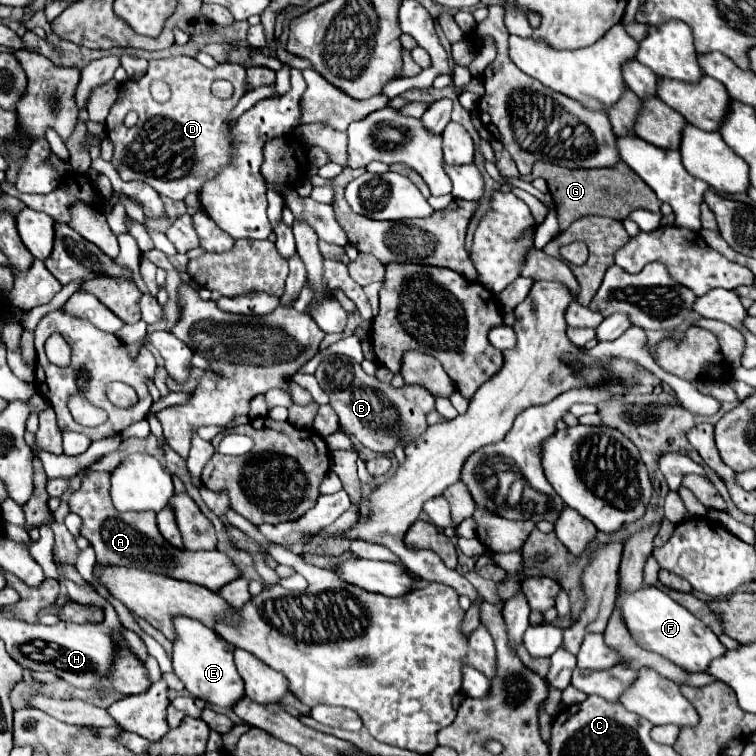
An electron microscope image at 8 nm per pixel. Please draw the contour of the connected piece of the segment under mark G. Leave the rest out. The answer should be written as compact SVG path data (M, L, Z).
M536 162L532 168L532 178L544 178L548 182L550 194L556 204L556 214L560 222L558 234L562 234L574 220L582 216L608 216L616 220L626 220L630 212L644 208L652 212L660 212L660 200L652 192L652 188L646 186L646 182L632 172L630 166L624 162L618 162L610 168L594 168L594 170L568 170L556 164L548 162Z

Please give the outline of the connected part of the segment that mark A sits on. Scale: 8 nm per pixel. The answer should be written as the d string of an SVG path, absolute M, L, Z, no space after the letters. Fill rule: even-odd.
M86 470L80 476L82 476L82 486L76 492L72 492L72 496L68 498L68 508L70 512L82 518L80 534L96 550L98 562L150 570L150 572L164 574L176 580L200 584L212 592L220 590L224 584L242 576L242 570L224 552L218 552L218 550L188 552L188 550L176 550L174 546L170 546L158 532L156 514L152 512L124 512L124 514L120 512L118 514L118 510L112 506L112 500L108 496L106 474Z

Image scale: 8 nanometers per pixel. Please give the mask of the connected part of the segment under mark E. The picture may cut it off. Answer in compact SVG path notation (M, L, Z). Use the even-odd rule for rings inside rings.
M174 616L176 640L172 648L172 664L176 676L184 682L190 696L216 706L234 706L244 696L244 682L234 666L234 646L224 642L220 634L188 616Z

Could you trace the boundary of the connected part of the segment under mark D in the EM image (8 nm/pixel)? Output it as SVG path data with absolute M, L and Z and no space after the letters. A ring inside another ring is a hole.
M188 56L150 60L148 72L140 80L126 80L120 84L118 100L106 118L106 134L114 144L112 166L118 170L120 178L124 182L142 180L158 194L166 194L174 200L198 194L204 182L214 178L230 160L230 126L226 124L226 116L244 96L244 84L246 70L238 64L226 62L216 68L206 68ZM218 78L234 84L234 96L230 100L212 96L210 84ZM152 80L164 80L170 86L170 100L156 102L150 96ZM132 110L138 114L138 122L126 128L124 118Z

